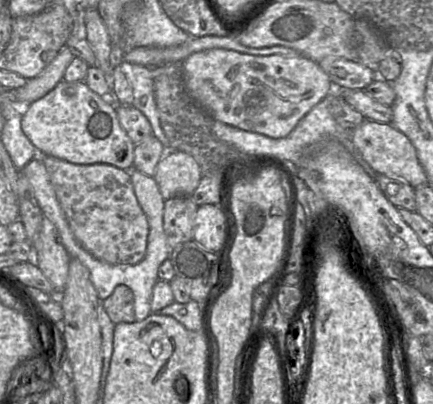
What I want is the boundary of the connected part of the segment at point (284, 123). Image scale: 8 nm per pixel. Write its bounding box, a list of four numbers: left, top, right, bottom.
[181,49,335,138]

